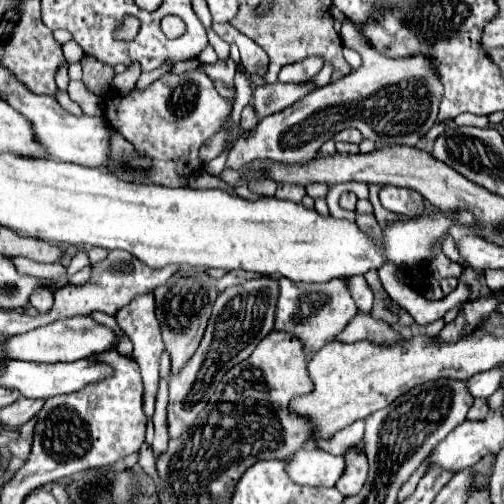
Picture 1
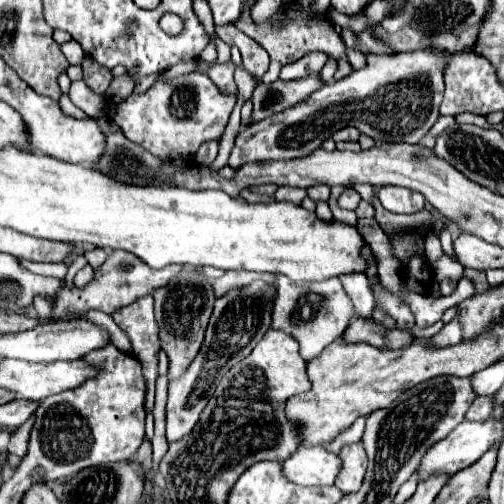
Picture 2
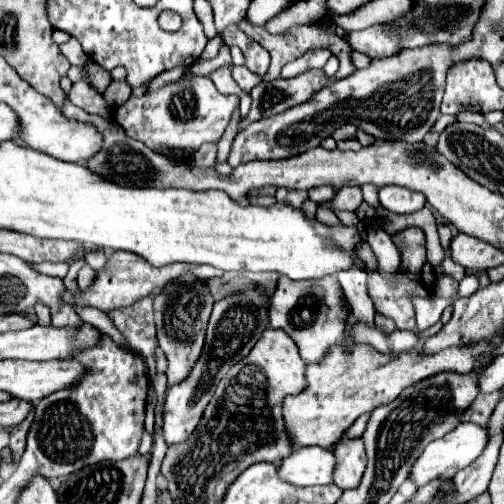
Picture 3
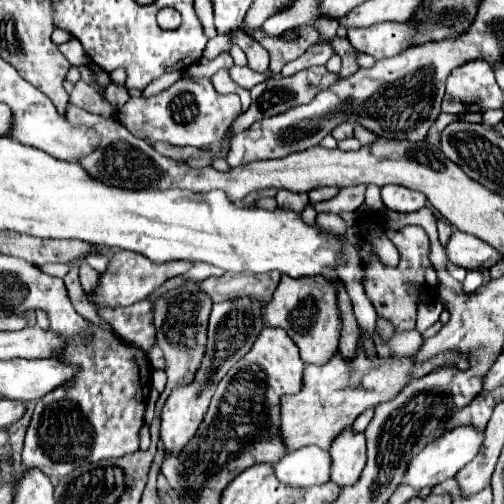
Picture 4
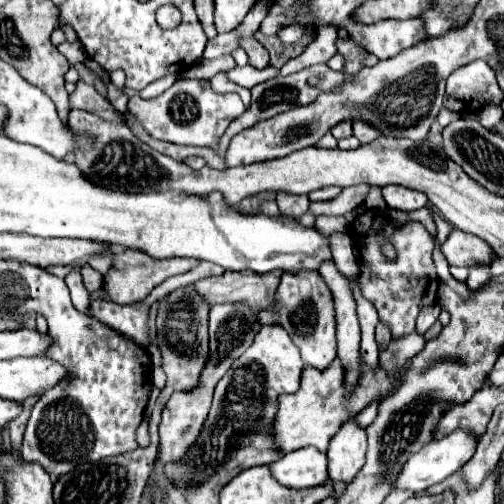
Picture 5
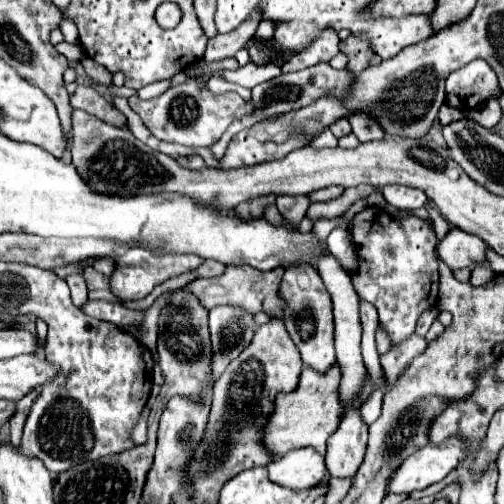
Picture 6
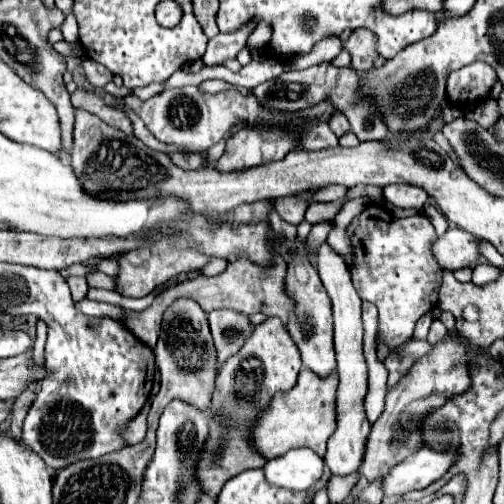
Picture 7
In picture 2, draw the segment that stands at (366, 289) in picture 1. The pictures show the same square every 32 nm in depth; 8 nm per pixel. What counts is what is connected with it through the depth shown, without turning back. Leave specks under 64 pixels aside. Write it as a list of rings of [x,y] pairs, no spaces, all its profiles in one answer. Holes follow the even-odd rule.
[[[350,272],[350,274],[340,274],[338,276],[344,290],[348,292],[356,316],[358,318],[366,318],[372,320],[372,312],[374,312],[374,300],[372,300],[372,292],[368,286],[368,278],[362,272]]]

